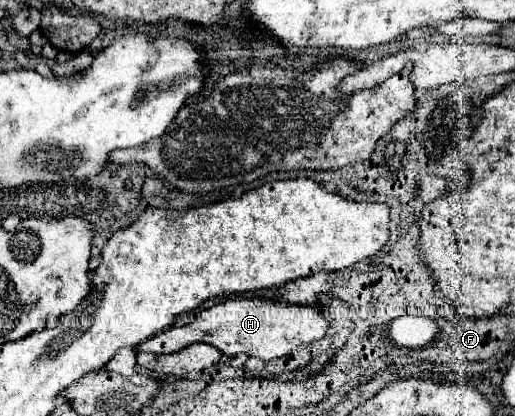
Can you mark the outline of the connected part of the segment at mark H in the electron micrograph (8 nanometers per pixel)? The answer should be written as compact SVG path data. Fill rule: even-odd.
M229 299L225 303L213 305L199 313L199 317L183 327L169 327L139 345L135 351L147 353L175 353L193 343L207 343L217 347L221 353L235 357L237 353L253 355L263 361L271 361L283 355L291 355L295 349L305 347L321 337L325 337L329 329L329 321L323 317L321 309L307 305L285 305L271 299Z

